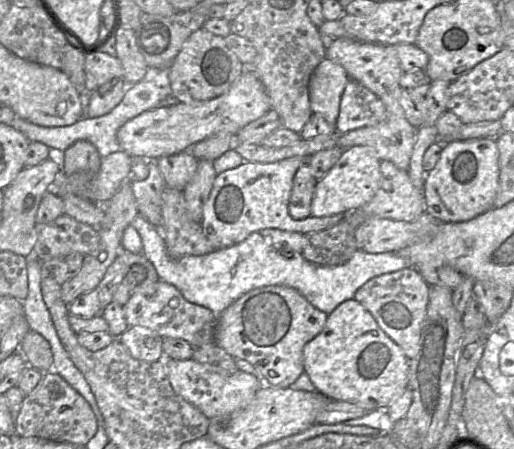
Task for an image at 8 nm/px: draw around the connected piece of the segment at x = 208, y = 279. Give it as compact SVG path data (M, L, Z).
M137 215L131 225L138 231L142 253L153 264L159 279L175 286L189 302L208 308L218 316L248 291L270 285L298 290L314 307L329 315L341 303L354 299L357 290L369 280L409 267L397 252L371 254L358 249L342 265L320 266L307 261L301 254L282 254L260 232L253 232L242 242L209 254L174 259L167 252L160 229L141 215Z

